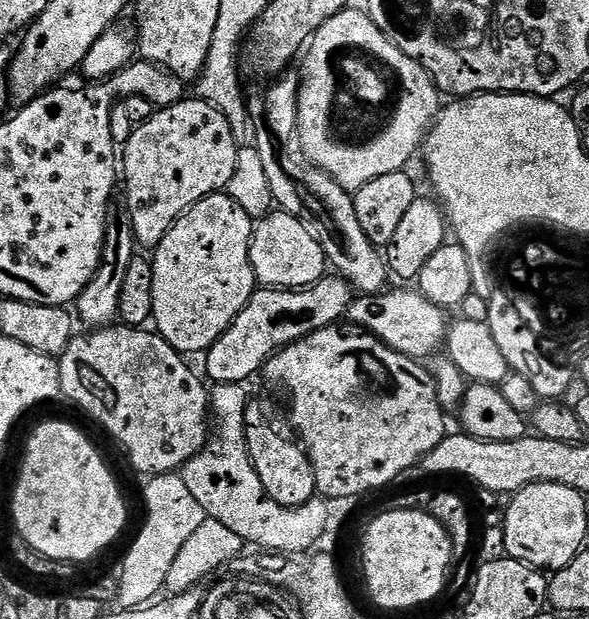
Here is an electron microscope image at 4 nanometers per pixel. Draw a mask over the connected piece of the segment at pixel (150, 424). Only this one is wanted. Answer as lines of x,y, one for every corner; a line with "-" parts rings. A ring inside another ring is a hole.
112,324
83,333
72,338
69,345
65,348
65,352
59,355
57,359
59,363
59,388
62,397
64,399
67,397
71,402
76,402
89,417
96,418
96,420
127,449
127,458
131,461
132,468
135,469
137,473
143,474
142,476
169,474
178,471
191,457
195,457
198,453
201,453
203,447
209,442
209,430
207,434
207,420
209,424
209,390
206,385
203,387
204,379
202,377
199,379
198,376
187,367
188,359
180,354
179,351
173,349
159,333
151,328

